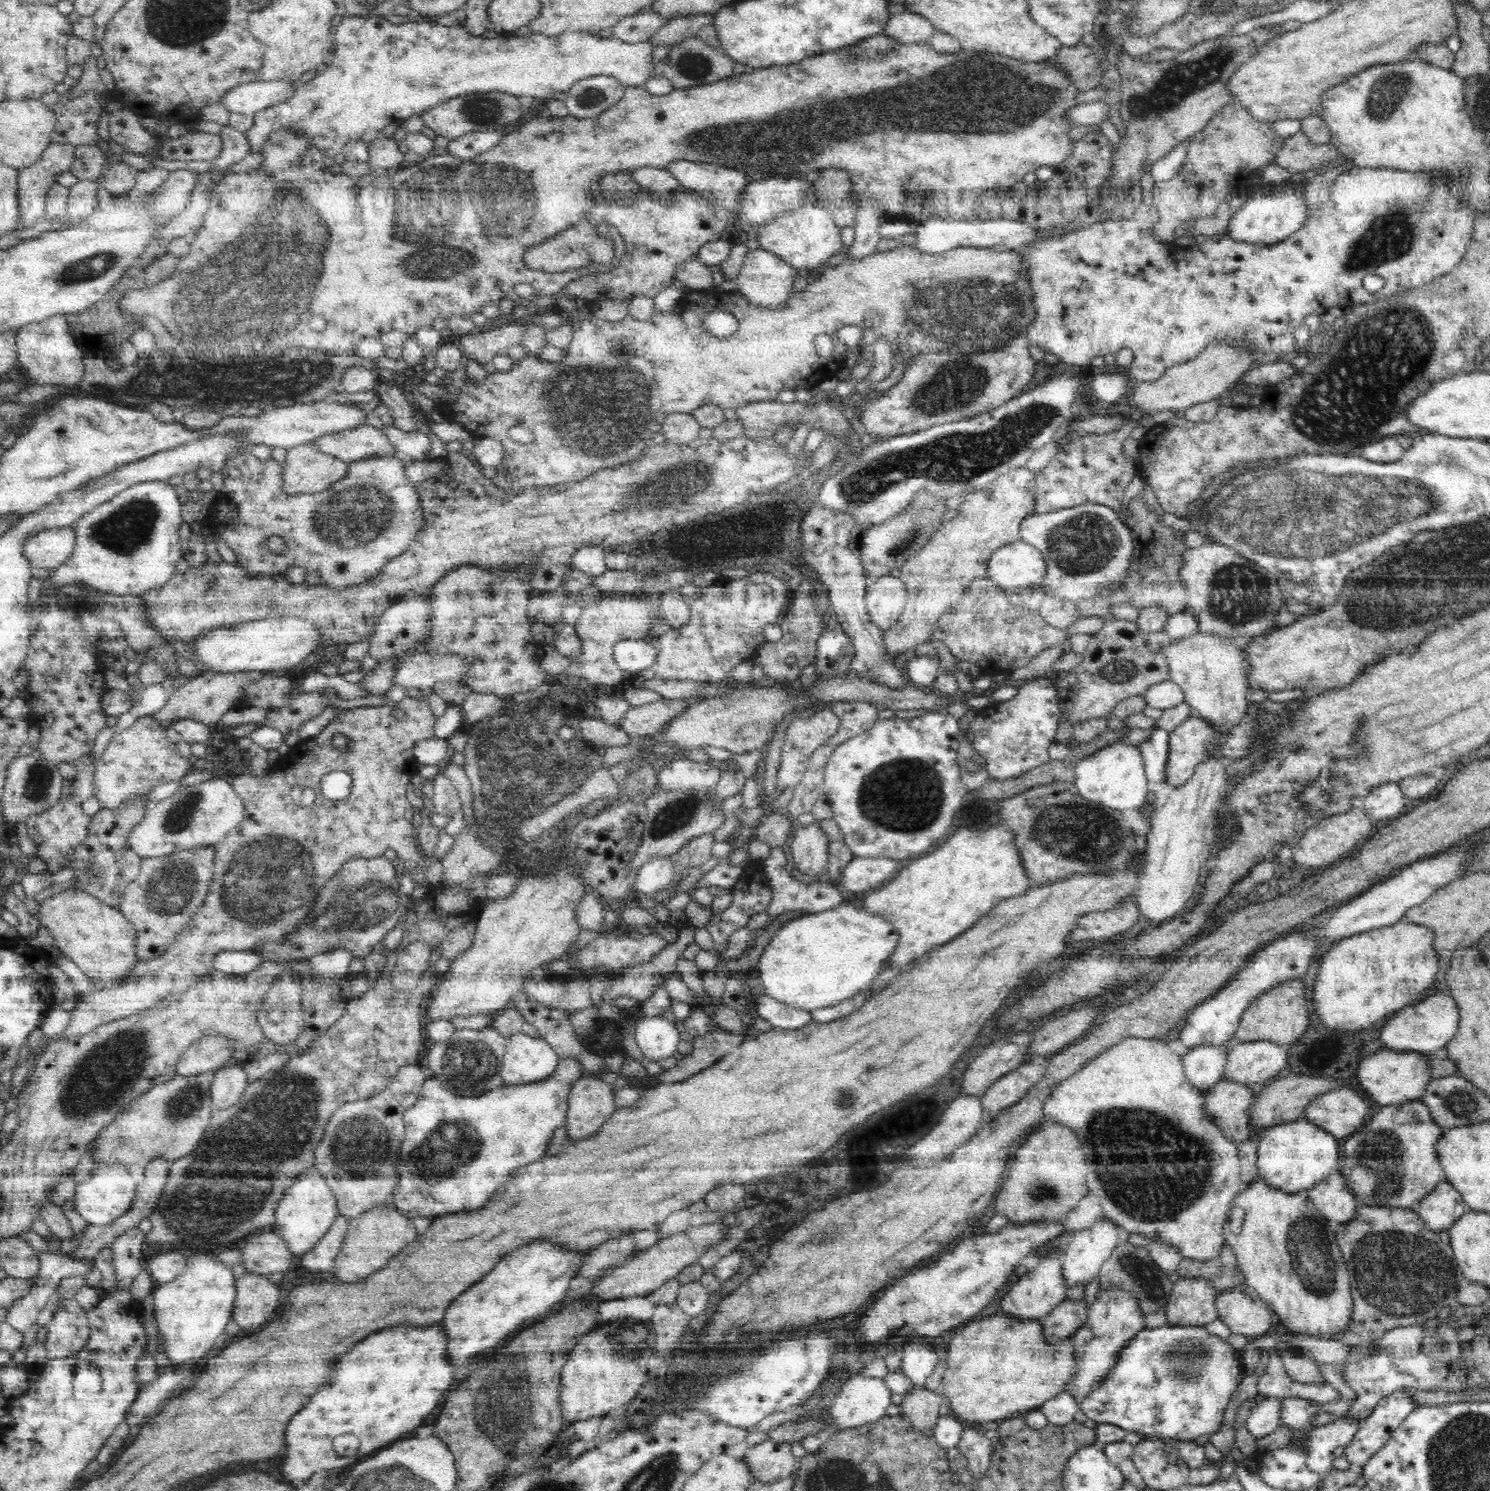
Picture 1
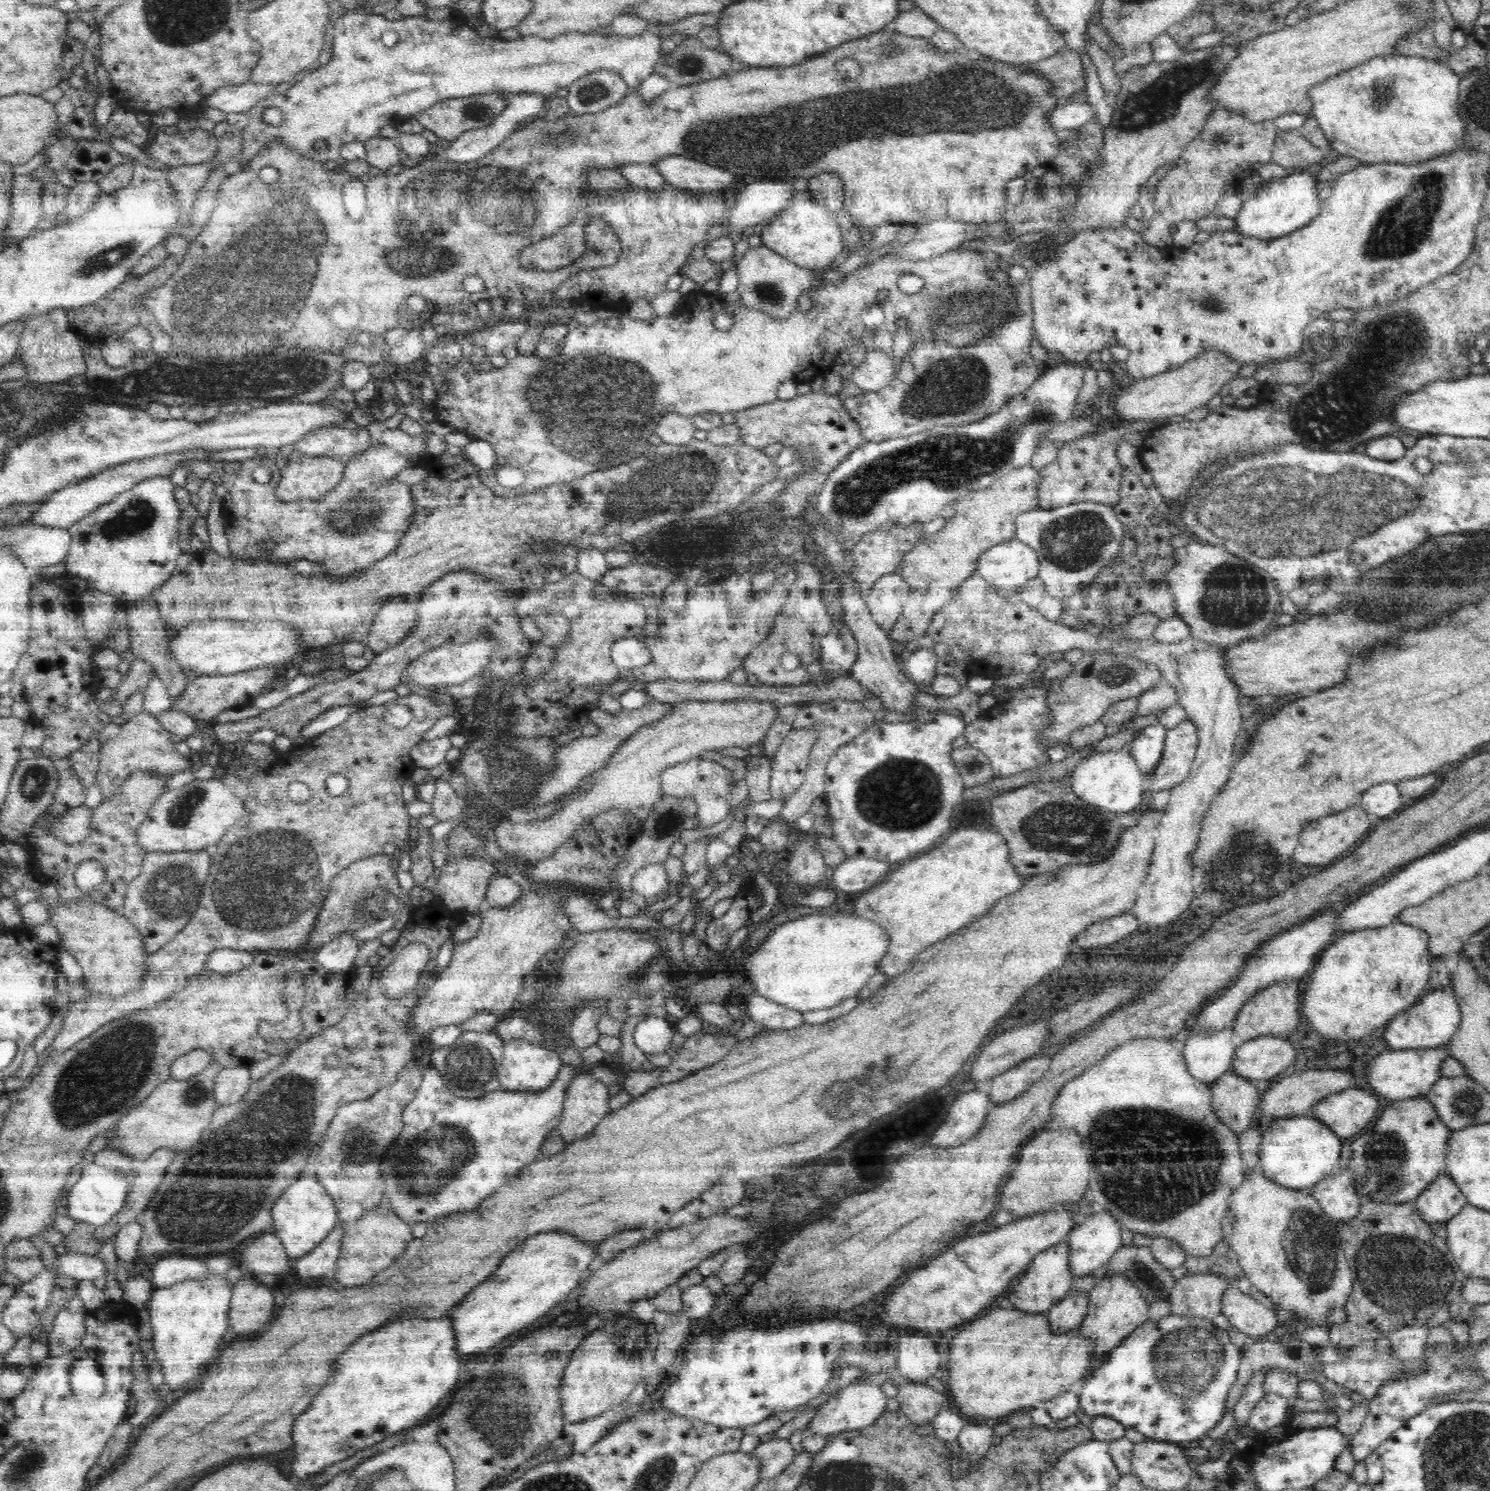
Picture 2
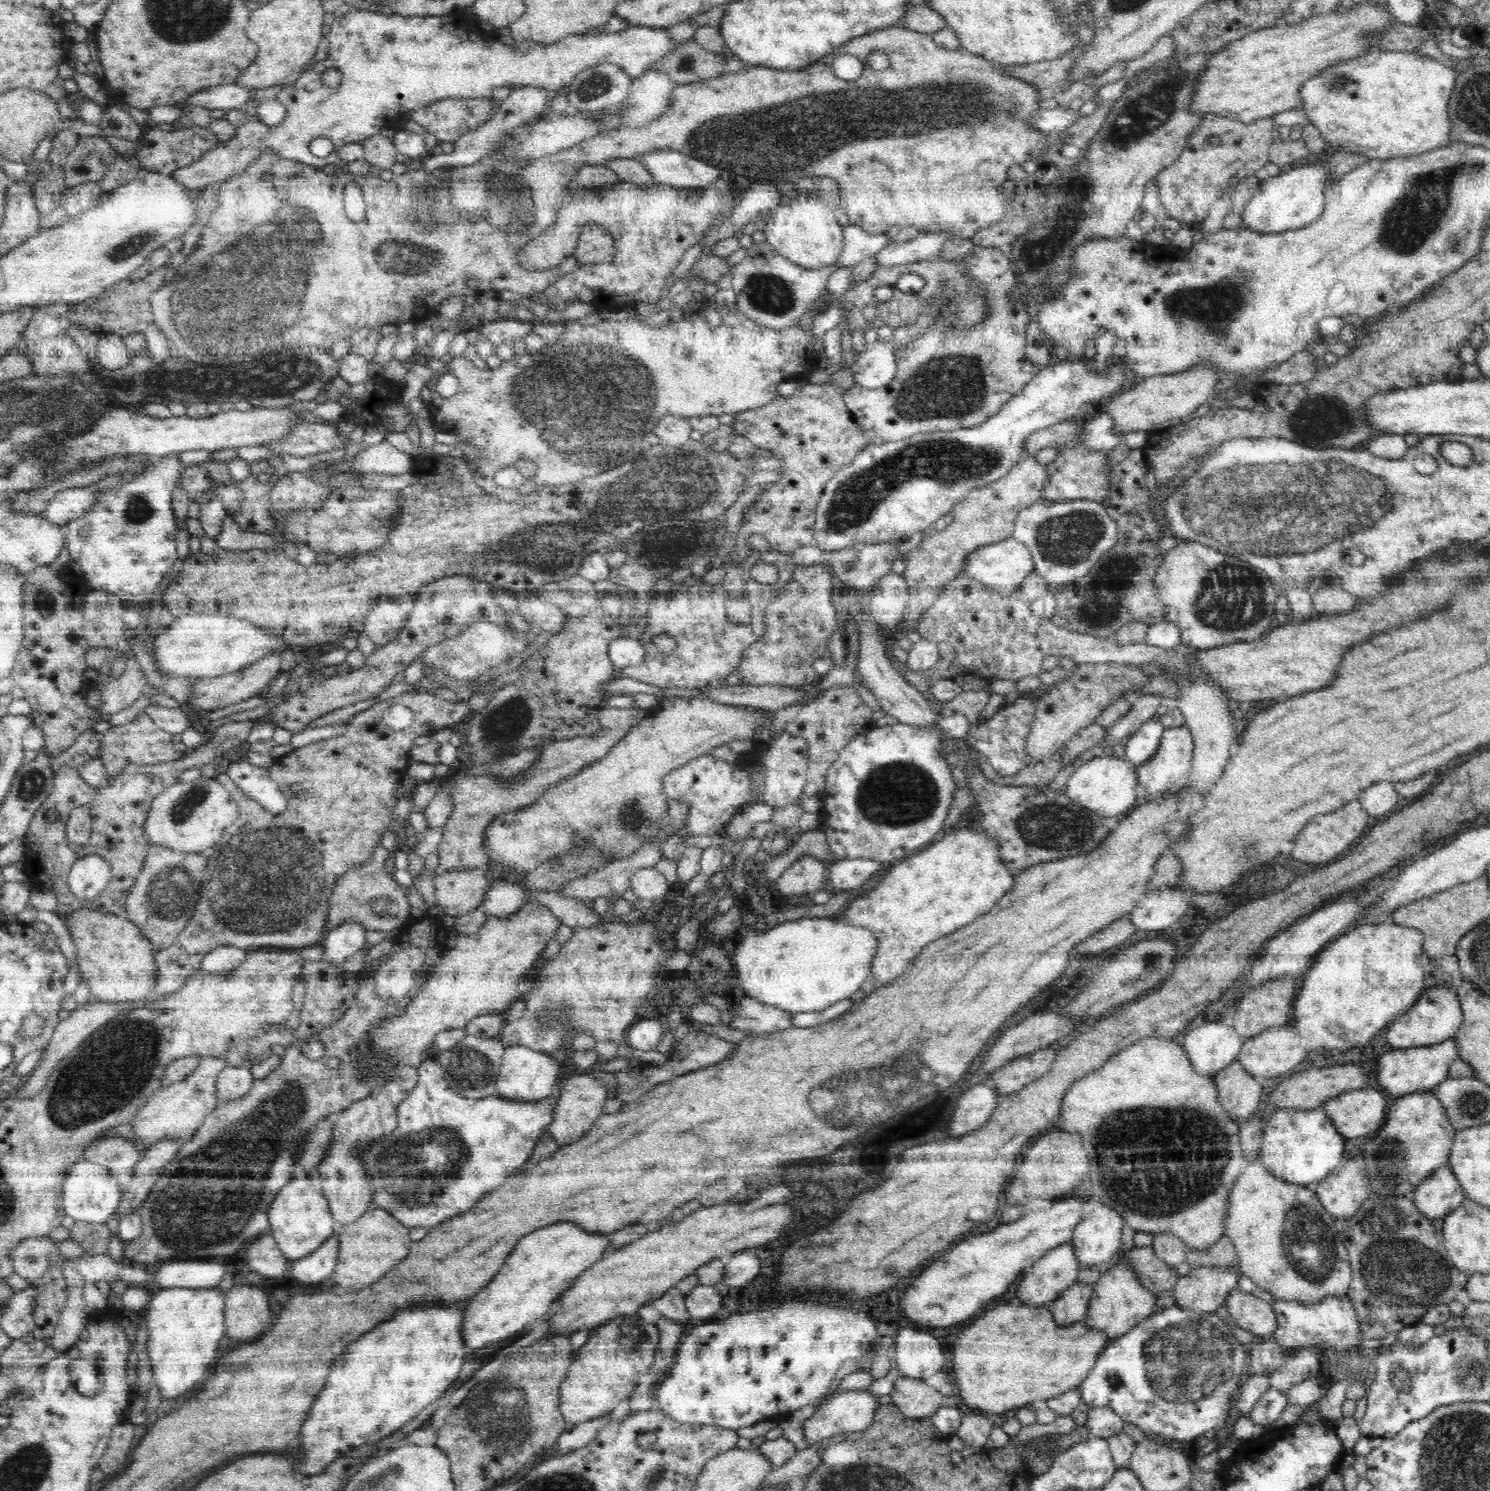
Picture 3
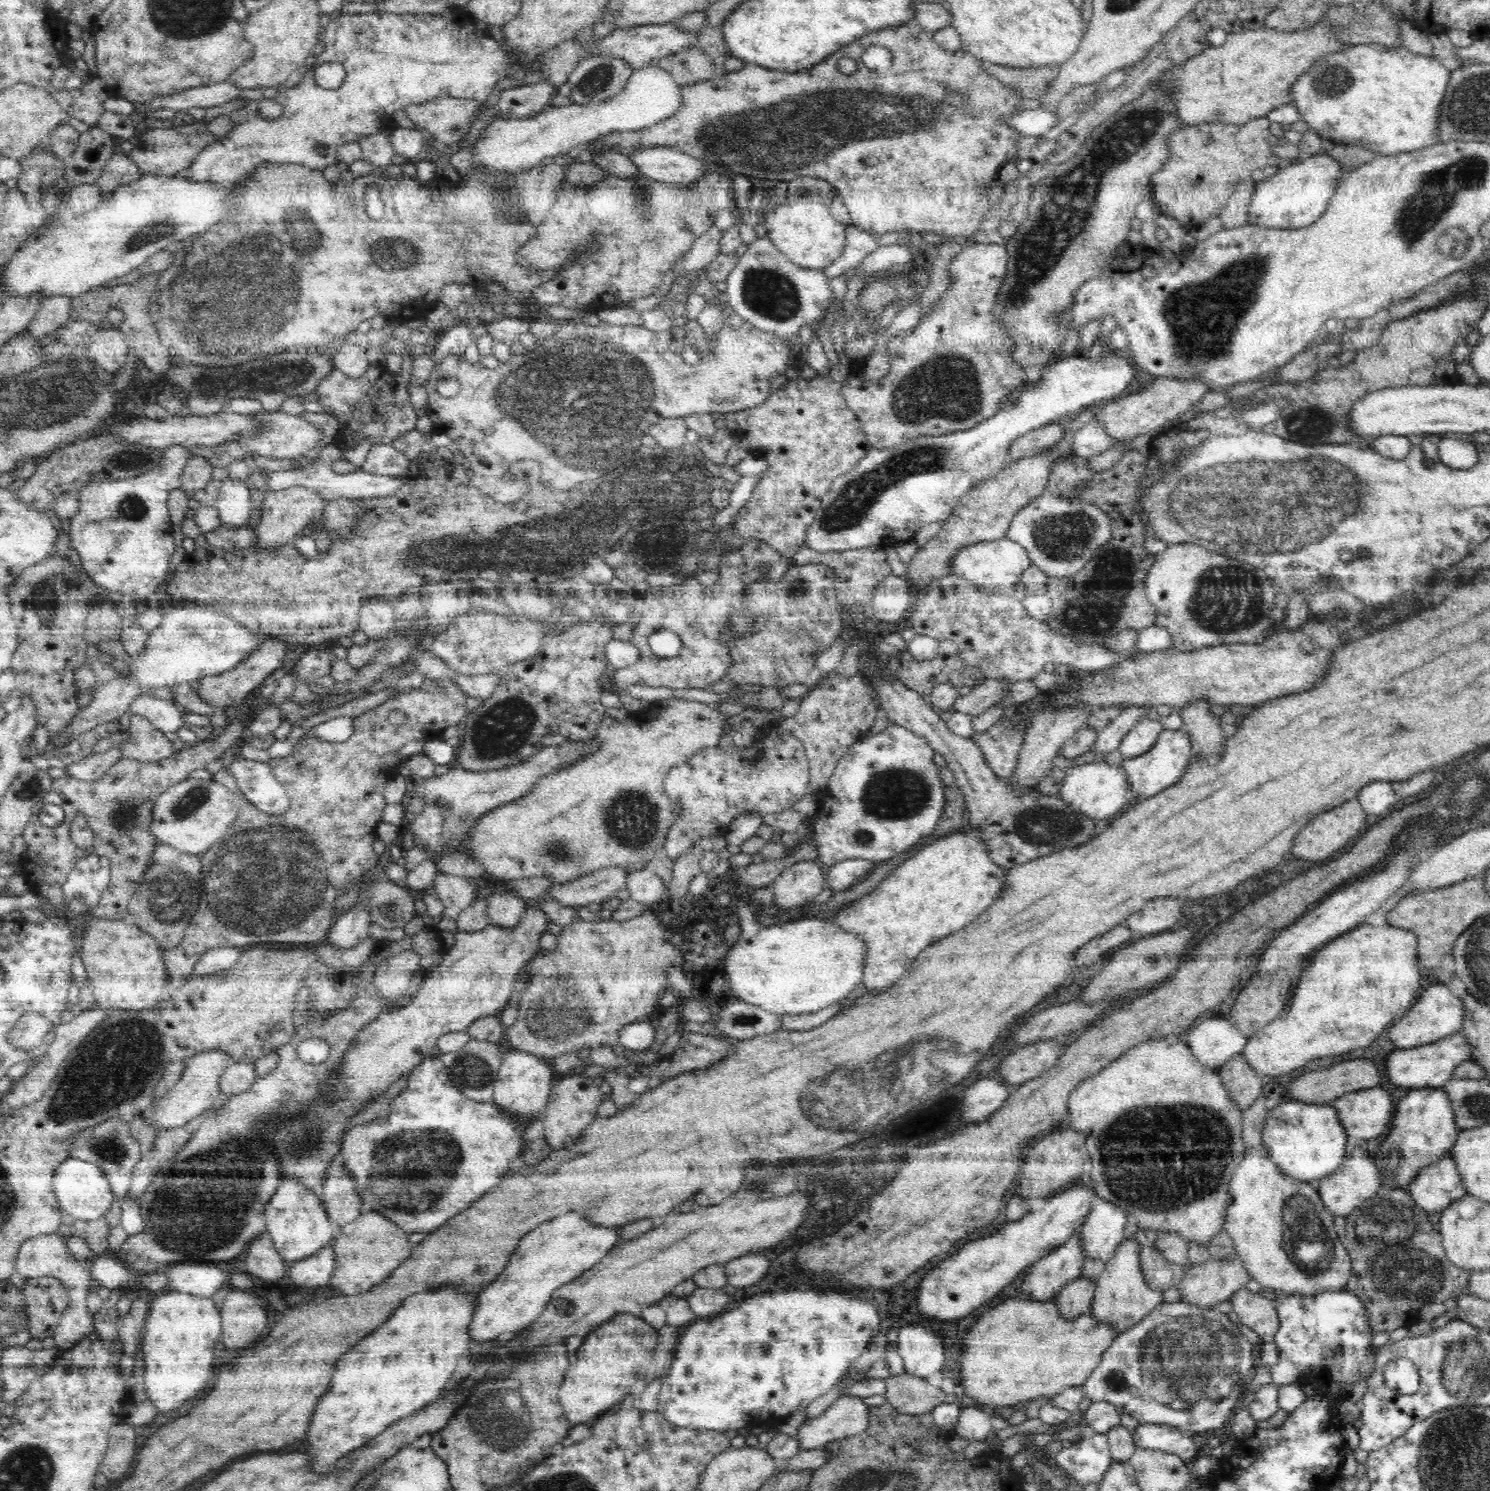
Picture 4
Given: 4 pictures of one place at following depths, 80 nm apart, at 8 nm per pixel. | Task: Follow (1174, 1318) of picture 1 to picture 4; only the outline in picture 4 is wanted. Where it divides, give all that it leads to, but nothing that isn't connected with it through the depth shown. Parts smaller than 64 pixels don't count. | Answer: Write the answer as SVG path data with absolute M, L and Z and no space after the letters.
M1238 1256L1214 1260L1186 1269L1176 1288L1182 1301L1202 1308L1216 1308L1219 1302L1230 1300L1250 1282L1250 1275Z

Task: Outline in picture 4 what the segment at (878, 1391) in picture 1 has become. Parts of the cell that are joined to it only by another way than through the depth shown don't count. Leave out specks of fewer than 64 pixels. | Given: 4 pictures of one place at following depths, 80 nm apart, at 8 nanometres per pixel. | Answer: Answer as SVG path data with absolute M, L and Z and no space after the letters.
M844 1394L820 1416L807 1419L798 1431L799 1447L803 1450L824 1448L837 1439L852 1437L869 1425L869 1406L859 1397Z

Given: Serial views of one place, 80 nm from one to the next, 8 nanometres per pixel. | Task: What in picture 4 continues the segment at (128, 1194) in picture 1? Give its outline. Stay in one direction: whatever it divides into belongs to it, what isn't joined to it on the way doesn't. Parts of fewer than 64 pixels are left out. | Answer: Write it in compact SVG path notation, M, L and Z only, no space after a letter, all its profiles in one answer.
M74 1157L60 1163L52 1175L52 1188L60 1208L76 1220L96 1220L110 1208L112 1200L118 1199L111 1191L111 1183L101 1168Z

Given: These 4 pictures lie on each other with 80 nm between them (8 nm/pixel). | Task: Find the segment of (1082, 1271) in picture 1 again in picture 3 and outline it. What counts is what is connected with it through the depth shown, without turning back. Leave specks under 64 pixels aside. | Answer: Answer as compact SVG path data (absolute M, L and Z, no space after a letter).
M1095 1203L1074 1228L1071 1243L1081 1268L1114 1261L1122 1252L1120 1237L1124 1228L1120 1213L1104 1203Z

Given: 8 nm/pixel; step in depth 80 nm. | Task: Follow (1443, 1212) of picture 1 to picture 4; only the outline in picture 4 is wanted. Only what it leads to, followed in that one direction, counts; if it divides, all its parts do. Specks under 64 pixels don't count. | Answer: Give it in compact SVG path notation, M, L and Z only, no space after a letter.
M1451 1152L1421 1168L1406 1189L1416 1204L1428 1213L1442 1212L1443 1208L1467 1194Z

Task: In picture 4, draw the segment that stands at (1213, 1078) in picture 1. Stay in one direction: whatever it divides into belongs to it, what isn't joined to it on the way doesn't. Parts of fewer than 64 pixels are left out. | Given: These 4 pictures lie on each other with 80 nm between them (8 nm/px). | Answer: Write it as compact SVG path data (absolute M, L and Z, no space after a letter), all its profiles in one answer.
M1228 1018L1206 1019L1188 1032L1187 1045L1200 1065L1220 1068L1235 1054L1243 1052L1247 1038Z

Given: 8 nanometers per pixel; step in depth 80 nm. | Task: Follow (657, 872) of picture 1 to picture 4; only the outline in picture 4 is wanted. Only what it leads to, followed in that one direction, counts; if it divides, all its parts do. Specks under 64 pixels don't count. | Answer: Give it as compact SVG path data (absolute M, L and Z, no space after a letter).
M648 866L632 871L627 876L627 889L632 900L649 906L652 902L664 898L667 883Z

